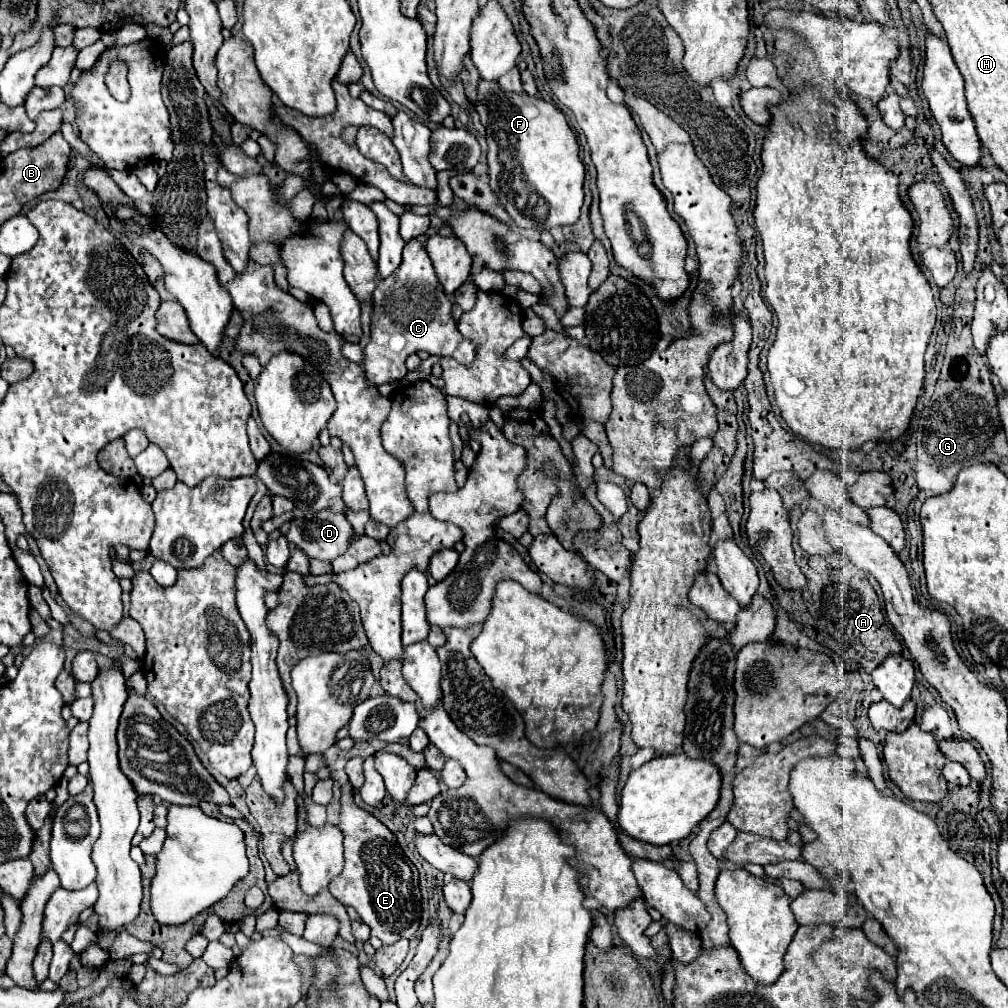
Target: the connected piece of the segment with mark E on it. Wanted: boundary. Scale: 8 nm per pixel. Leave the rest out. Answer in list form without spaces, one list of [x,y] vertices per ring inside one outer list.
[[[344,770],[334,772],[342,784],[342,810],[340,830],[344,834],[344,870],[330,882],[332,896],[352,906],[364,924],[372,928],[372,936],[380,938],[382,944],[396,944],[400,938],[414,938],[420,926],[420,886],[418,870],[410,858],[398,846],[394,834],[372,814],[358,808],[352,802],[352,786]]]

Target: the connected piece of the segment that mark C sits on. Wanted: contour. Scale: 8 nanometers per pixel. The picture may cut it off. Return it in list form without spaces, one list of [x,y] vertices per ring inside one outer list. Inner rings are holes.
[[[418,240],[406,242],[400,268],[396,268],[388,280],[378,280],[370,328],[372,334],[364,348],[362,368],[368,382],[374,386],[402,380],[408,374],[406,358],[420,350],[436,356],[452,356],[458,362],[472,362],[474,358],[474,346],[456,330],[450,298],[440,290],[432,262]]]

